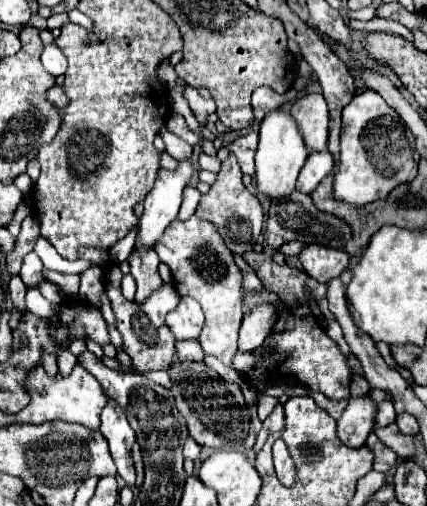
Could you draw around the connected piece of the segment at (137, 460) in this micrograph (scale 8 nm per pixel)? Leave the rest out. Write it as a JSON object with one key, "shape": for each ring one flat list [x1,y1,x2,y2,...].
{"shape":[[136,443,134,447,132,447,132,459,134,459,134,465,136,465,136,483,135,486,140,487,144,481,144,463,142,450,140,445]]}

